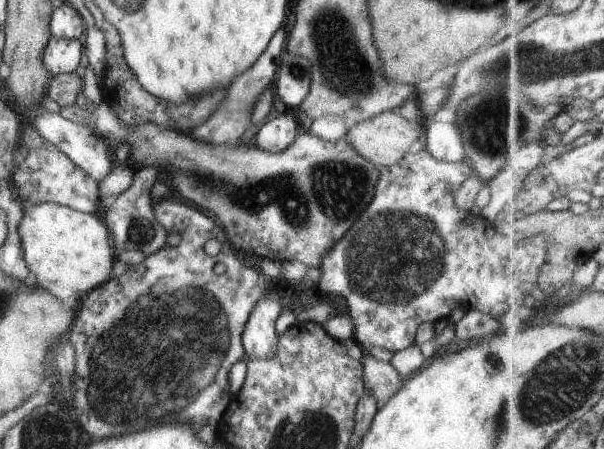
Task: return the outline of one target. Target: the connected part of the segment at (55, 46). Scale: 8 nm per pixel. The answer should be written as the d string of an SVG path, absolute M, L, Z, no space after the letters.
M50 37L43 50L43 66L52 74L66 74L72 73L76 70L78 65L84 63L84 48L80 45L78 39L67 39Z

